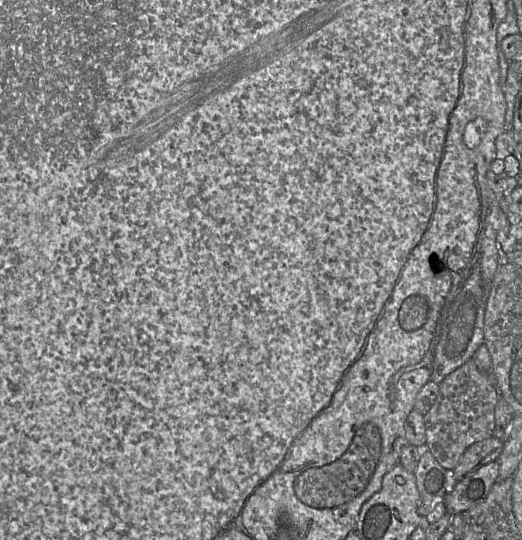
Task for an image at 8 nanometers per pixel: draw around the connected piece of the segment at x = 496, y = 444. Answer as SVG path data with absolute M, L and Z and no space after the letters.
M493 435L470 445L461 456L458 465L452 471L455 482L462 480L475 469L498 460L503 446L504 442Z

